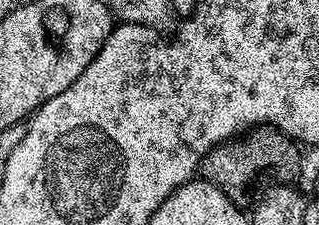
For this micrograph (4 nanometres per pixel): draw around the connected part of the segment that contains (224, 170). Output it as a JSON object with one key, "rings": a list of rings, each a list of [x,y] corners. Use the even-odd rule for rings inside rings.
{"rings":[[[257,125],[244,137],[212,147],[201,158],[199,171],[207,182],[216,185],[224,195],[238,197],[237,195],[243,194],[256,181],[257,175],[263,174],[264,171],[274,171],[281,178],[278,180],[293,181],[301,171],[301,155],[297,150],[298,144],[288,135],[268,125]],[[245,137],[246,139],[241,139]]]}

